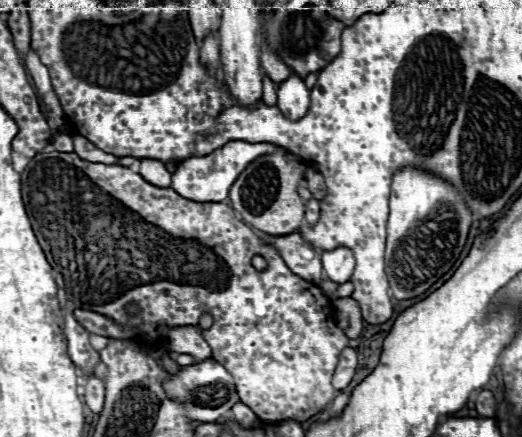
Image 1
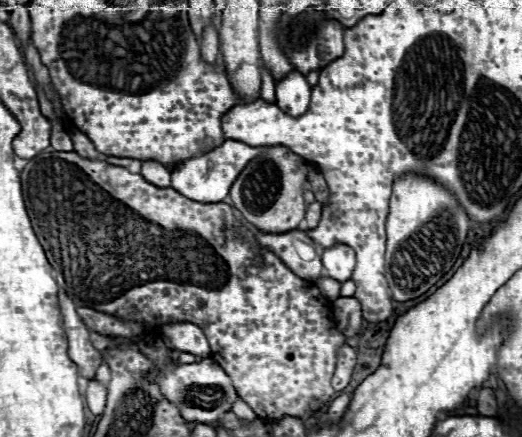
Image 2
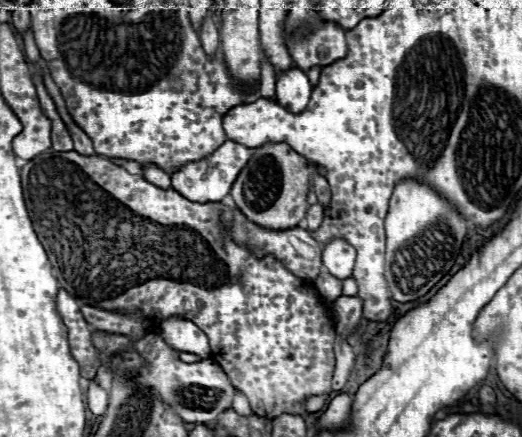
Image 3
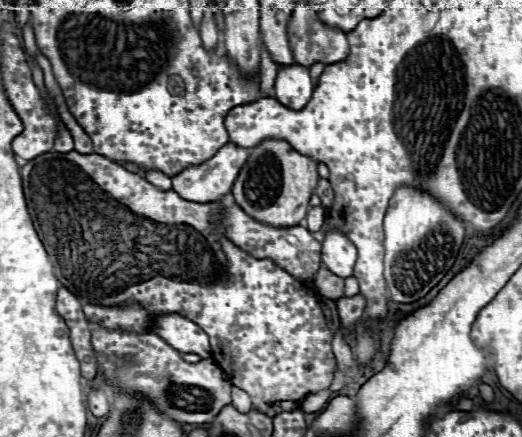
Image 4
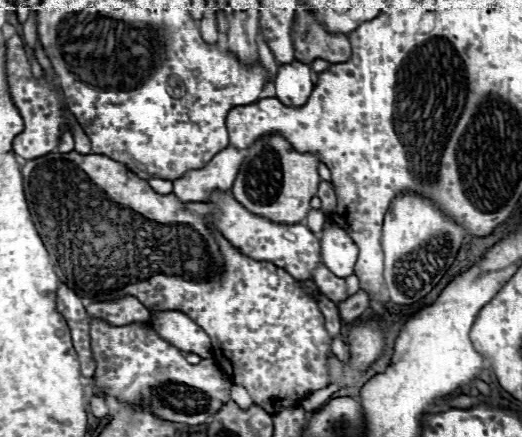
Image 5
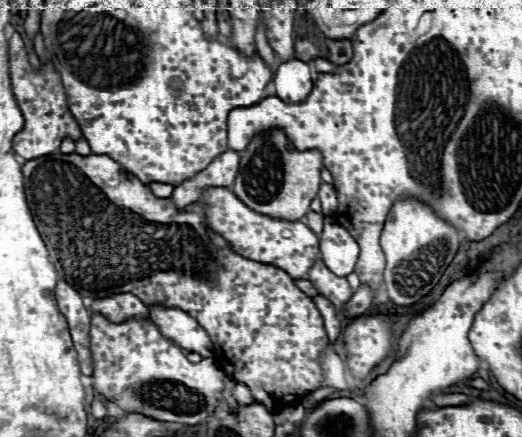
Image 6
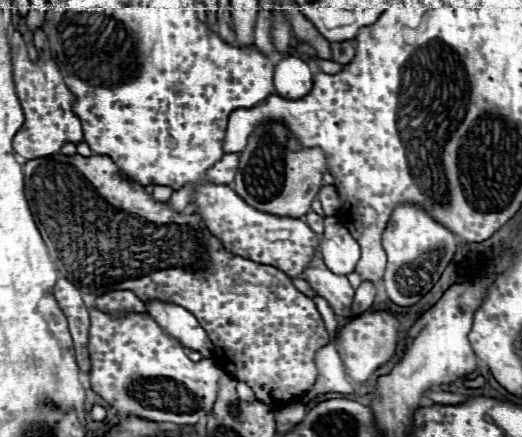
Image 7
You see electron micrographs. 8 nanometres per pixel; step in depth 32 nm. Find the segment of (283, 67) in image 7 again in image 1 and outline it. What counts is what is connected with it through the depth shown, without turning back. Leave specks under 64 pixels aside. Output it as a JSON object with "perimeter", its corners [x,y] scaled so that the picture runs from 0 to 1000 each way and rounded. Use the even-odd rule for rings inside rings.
{"perimeter":[[[556,169],[544,192],[533,192],[533,247],[552,265],[556,275],[575,275],[594,243],[594,206],[582,192],[582,178]]]}

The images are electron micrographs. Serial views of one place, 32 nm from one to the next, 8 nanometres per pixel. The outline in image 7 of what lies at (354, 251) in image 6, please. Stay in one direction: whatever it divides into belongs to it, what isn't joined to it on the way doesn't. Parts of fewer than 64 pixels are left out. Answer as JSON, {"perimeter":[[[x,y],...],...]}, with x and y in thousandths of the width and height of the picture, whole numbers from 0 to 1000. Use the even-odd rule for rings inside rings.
{"perimeter":[[[644,494],[621,499],[617,590],[640,627],[670,627],[690,595],[690,563]]]}

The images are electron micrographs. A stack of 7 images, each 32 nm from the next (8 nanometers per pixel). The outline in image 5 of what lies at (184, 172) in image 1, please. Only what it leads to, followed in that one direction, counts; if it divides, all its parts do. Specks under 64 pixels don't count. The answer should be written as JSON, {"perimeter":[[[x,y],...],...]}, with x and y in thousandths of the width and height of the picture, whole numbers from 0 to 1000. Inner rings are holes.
{"perimeter":[[[444,334],[429,339],[414,352],[391,384],[356,398],[352,407],[333,416],[333,449],[360,467],[360,462],[387,462],[410,435],[441,435],[456,384],[467,366],[467,348]]]}

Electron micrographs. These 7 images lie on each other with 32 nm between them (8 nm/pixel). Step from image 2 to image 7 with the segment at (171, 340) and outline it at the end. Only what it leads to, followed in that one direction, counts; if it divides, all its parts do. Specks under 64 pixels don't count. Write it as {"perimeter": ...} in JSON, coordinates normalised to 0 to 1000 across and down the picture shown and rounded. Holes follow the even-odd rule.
{"perimeter":[[[284,686],[280,714],[349,792],[383,805],[391,819],[406,819],[406,783],[395,760],[383,751],[379,732],[341,696],[326,696],[314,686]]]}

